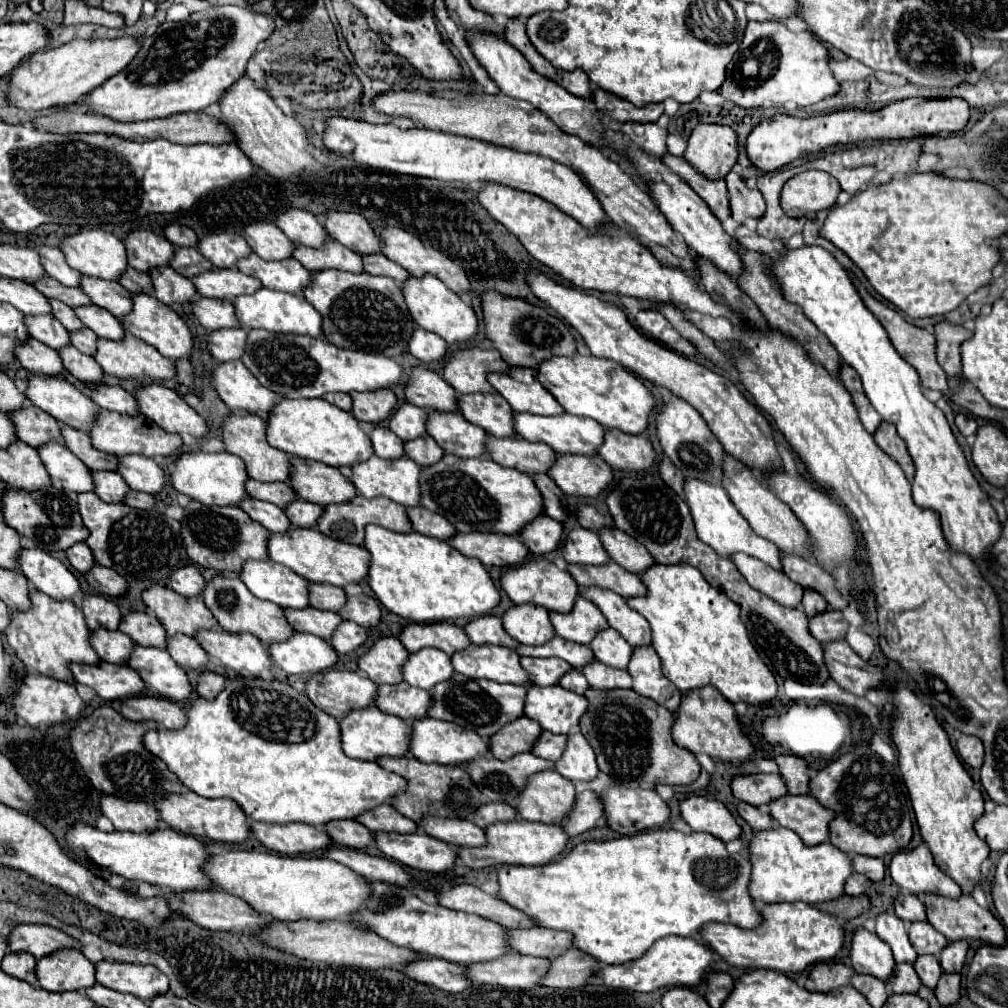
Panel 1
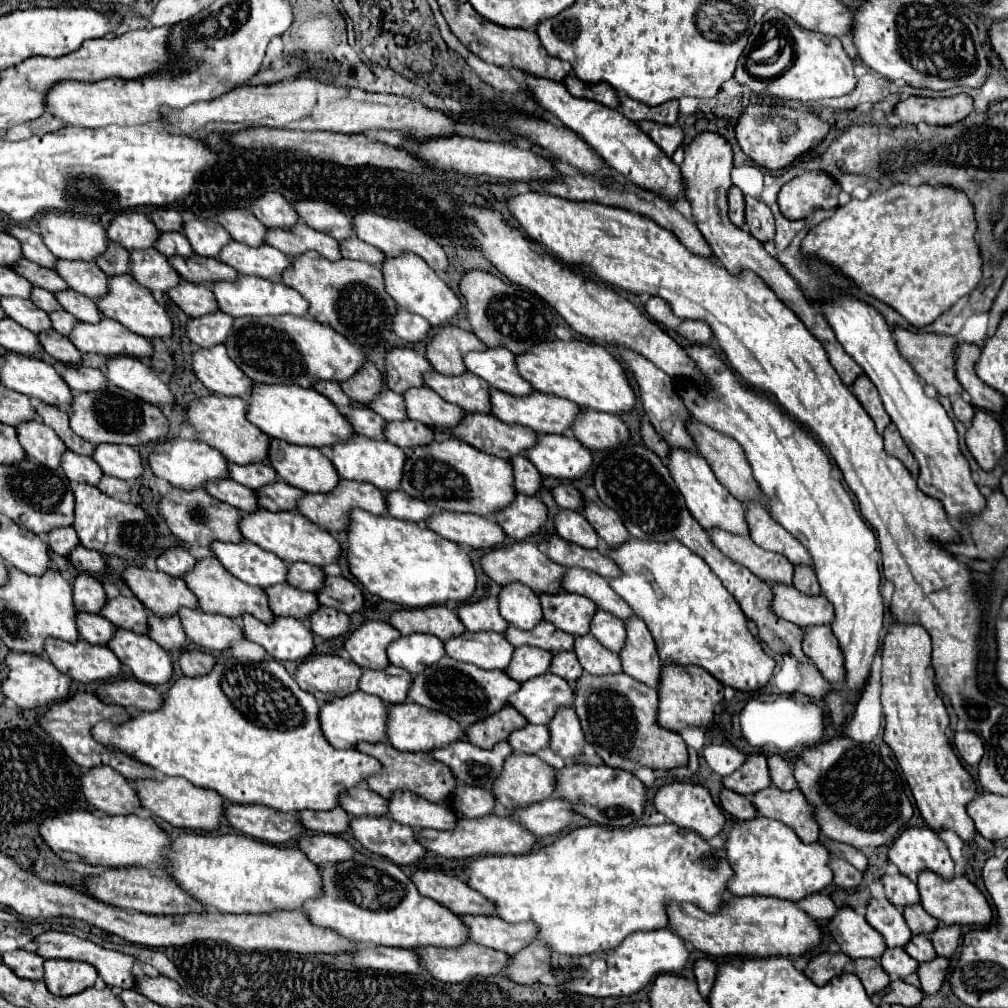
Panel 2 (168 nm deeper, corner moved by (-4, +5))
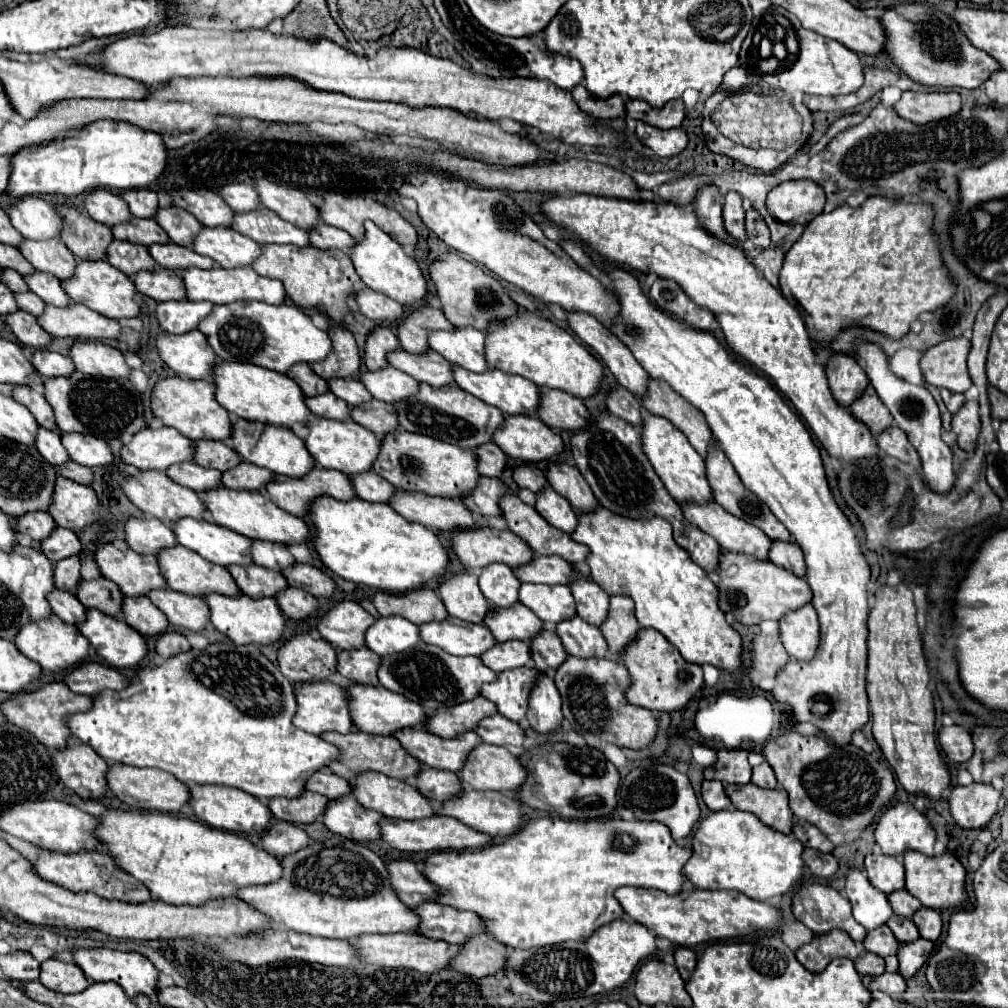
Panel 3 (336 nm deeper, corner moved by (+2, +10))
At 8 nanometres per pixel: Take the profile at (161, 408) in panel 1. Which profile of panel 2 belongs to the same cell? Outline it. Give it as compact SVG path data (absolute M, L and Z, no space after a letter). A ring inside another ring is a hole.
M119 355L107 359L103 373L109 383L135 393L143 401L173 407L173 393L169 391L167 383L161 381L151 367L147 367L135 357Z

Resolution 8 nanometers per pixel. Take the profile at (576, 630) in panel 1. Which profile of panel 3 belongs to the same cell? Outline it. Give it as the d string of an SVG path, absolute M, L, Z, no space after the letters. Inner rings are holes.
M521 584L519 602L531 608L545 624L559 624L577 616L575 598L569 586Z

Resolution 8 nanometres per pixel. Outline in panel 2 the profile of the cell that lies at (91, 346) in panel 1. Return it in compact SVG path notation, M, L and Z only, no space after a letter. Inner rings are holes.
M55 311L55 313L49 313L49 317L51 317L53 329L57 333L61 333L61 335L69 335L73 325L77 323L77 319L71 313L67 313L67 311Z

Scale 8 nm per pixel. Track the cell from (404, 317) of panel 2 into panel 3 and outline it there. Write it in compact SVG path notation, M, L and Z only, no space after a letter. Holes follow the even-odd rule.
M361 288L355 300L357 300L359 312L375 322L397 322L405 314L399 302L387 296L381 296L379 292L373 292L371 288Z

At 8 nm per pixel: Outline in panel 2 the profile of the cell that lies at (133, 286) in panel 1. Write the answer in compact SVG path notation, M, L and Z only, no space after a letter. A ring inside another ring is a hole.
M113 241L111 245L107 245L107 253L103 253L103 257L99 257L99 261L95 263L109 277L129 273L129 253L127 249L123 249L121 245L115 245Z

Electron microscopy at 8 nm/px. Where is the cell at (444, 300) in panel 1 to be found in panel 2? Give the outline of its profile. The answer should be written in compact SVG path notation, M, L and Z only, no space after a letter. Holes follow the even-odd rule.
M401 253L399 257L385 257L381 265L383 281L387 293L395 299L397 307L403 307L411 313L417 313L425 317L431 325L445 325L453 323L457 319L457 313L461 311L461 301L459 297L447 287L445 281L441 281L435 271L417 255L413 253Z

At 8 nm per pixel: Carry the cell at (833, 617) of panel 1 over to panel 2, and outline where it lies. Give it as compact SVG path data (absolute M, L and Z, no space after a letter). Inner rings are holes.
M771 585L771 611L799 627L823 625L833 621L833 605L823 595L805 595L791 585Z

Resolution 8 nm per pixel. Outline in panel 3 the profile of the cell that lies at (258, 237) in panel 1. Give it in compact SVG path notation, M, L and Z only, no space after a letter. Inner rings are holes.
M179 190L171 194L173 204L191 212L199 222L209 228L225 226L231 228L235 212L225 204L225 200L211 190Z

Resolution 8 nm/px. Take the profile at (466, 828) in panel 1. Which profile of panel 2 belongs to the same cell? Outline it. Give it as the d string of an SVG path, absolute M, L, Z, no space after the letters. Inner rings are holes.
M393 793L387 803L391 819L409 827L453 829L457 823L449 805L427 801L415 793Z

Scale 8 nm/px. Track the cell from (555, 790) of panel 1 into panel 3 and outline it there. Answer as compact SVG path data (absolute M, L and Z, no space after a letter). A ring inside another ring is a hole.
M483 744L473 750L459 778L473 790L515 792L525 784L527 770L507 748Z

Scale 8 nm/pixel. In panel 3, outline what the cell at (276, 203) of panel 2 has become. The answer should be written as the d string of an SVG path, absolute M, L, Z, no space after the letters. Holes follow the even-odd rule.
M227 184L219 190L219 194L235 212L253 212L261 206L257 190L249 184Z

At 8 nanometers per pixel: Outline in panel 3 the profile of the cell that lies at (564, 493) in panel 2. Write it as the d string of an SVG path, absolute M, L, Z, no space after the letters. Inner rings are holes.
M535 466L515 468L513 478L515 478L515 482L519 484L519 488L529 488L529 490L533 490L533 492L541 492L541 490L547 486L545 474L543 474L539 468L535 468Z

